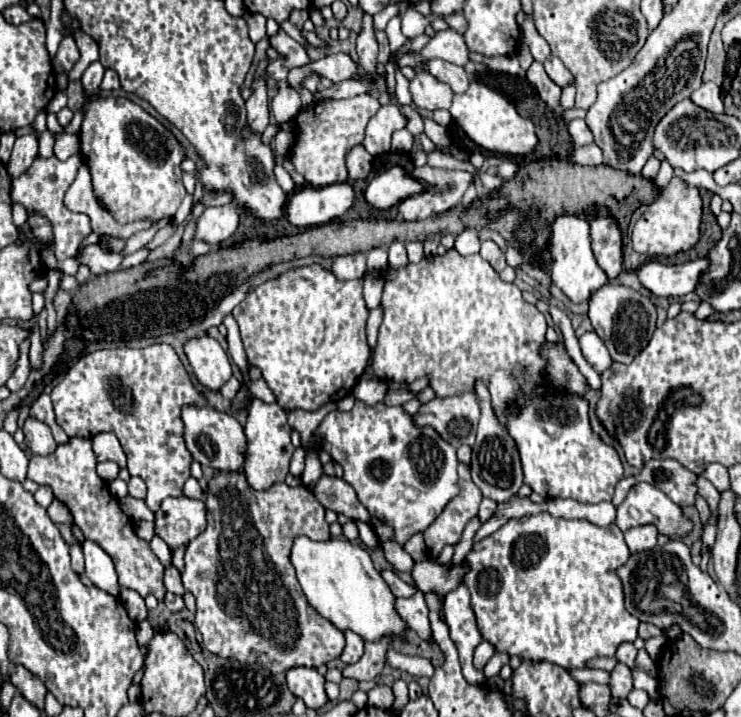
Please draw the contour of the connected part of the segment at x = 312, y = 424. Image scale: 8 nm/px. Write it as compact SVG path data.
M329 402L326 406L322 406L320 410L316 410L316 412L308 412L308 410L292 410L292 412L288 412L288 424L290 424L292 428L298 430L301 436L301 445L305 447L308 446L314 428L320 425L322 418L324 418L328 412L336 409L337 402Z

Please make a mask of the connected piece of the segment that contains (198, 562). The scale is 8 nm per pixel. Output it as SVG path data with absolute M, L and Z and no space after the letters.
M216 472L208 484L206 508L208 528L188 544L184 556L186 570L182 574L184 588L196 596L196 628L202 634L204 646L220 658L232 658L246 664L258 662L272 672L288 672L298 666L318 668L338 658L344 650L344 634L310 608L290 564L290 548L296 536L304 534L312 540L330 538L324 508L318 504L312 490L278 482L268 490L256 492L248 486L244 472Z

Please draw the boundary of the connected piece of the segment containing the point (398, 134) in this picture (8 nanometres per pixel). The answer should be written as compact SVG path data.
M403 128L394 132L391 139L391 151L409 152L414 142L413 135Z

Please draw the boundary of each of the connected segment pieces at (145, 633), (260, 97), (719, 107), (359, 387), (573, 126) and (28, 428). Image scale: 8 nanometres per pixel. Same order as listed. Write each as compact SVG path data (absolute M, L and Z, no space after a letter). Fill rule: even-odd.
M142 620L136 628L136 640L138 640L138 646L144 656L146 656L146 644L150 644L150 636L154 636L154 628L150 626L148 620Z
M258 80L252 84L254 94L246 100L246 110L248 110L248 130L250 134L262 134L264 128L268 126L268 96L266 96L266 82Z
M704 82L694 94L692 94L692 102L712 114L722 114L724 112L724 100L722 100L722 92L720 86L716 86L714 82Z
M362 378L356 384L356 388L354 388L354 396L358 400L362 400L364 404L370 404L370 406L382 402L384 396L386 396L386 392L388 392L386 382L384 380L378 380L378 378L368 378L368 380Z
M572 120L572 122L568 122L568 132L570 132L572 140L578 142L578 146L588 146L588 144L594 142L594 136L592 136L592 132L586 126L584 120Z
M28 418L26 424L24 424L24 436L26 436L26 446L32 454L38 454L38 456L48 456L50 452L56 450L56 442L52 438L52 432L46 424L34 420L34 418Z

